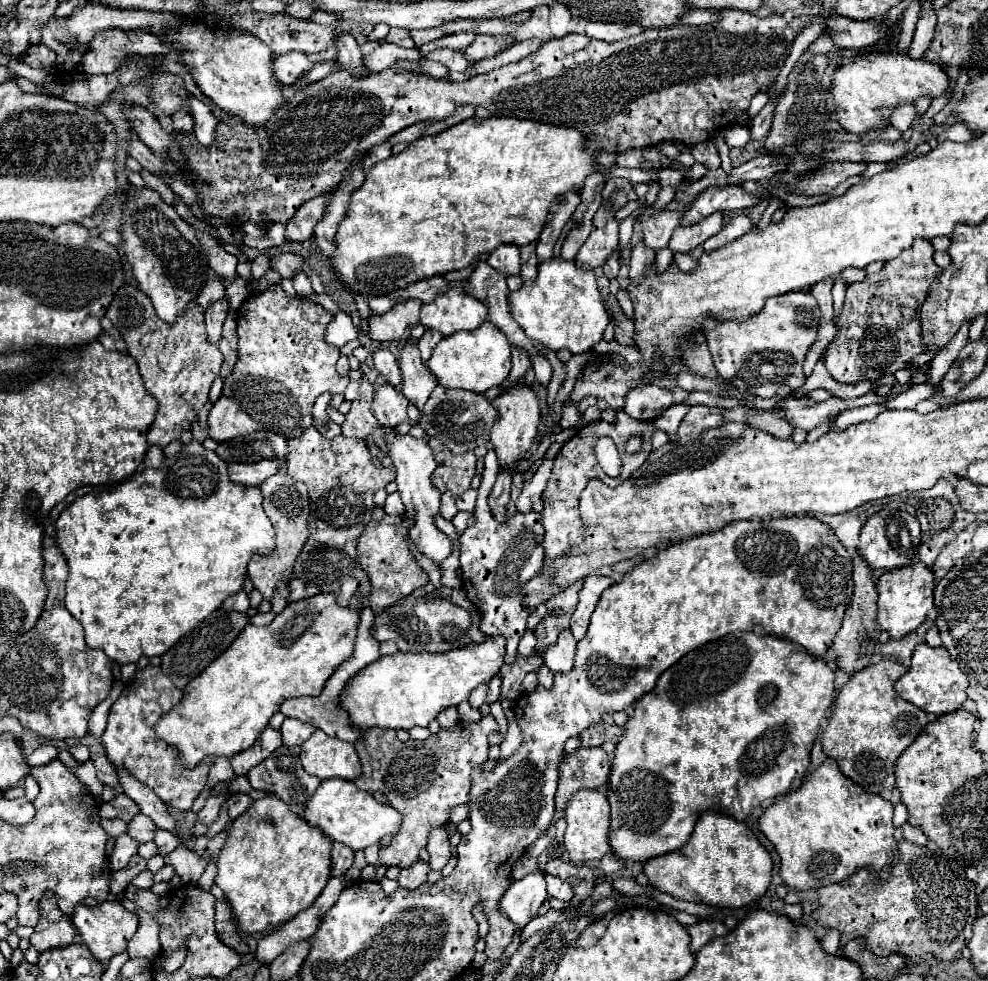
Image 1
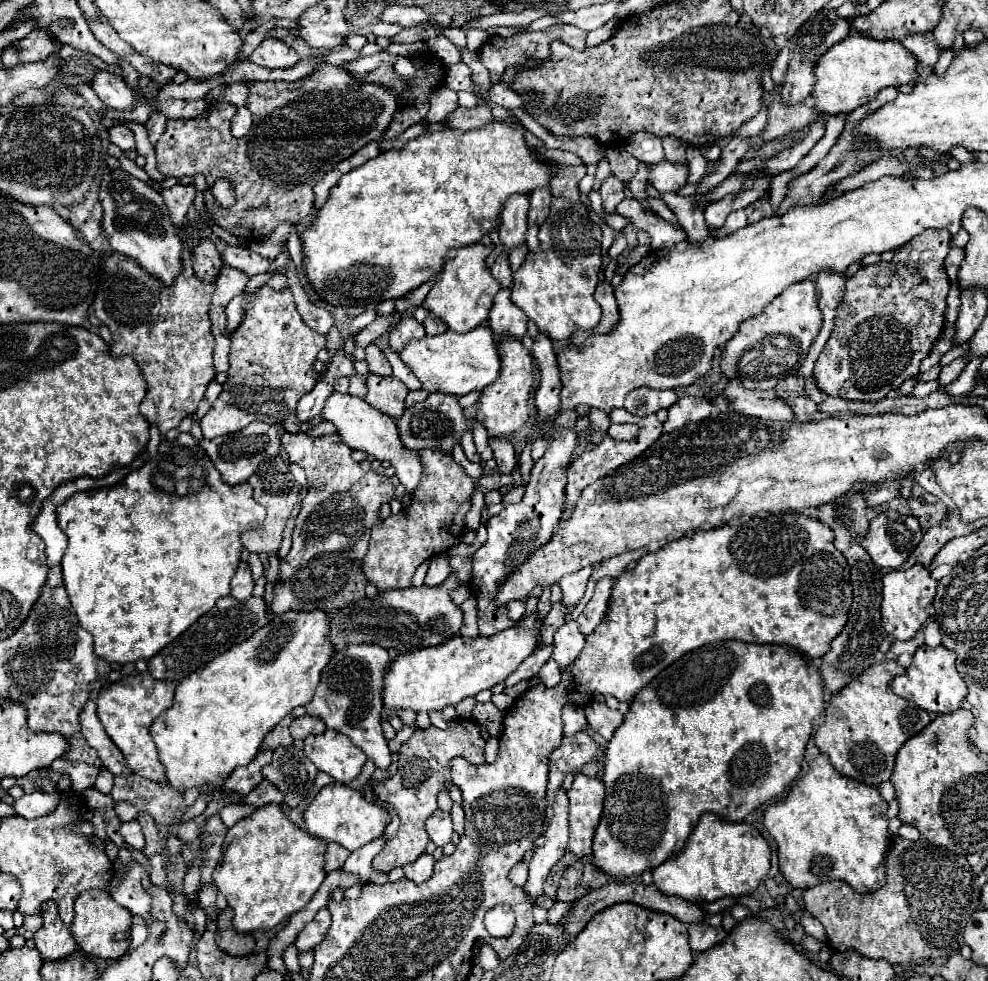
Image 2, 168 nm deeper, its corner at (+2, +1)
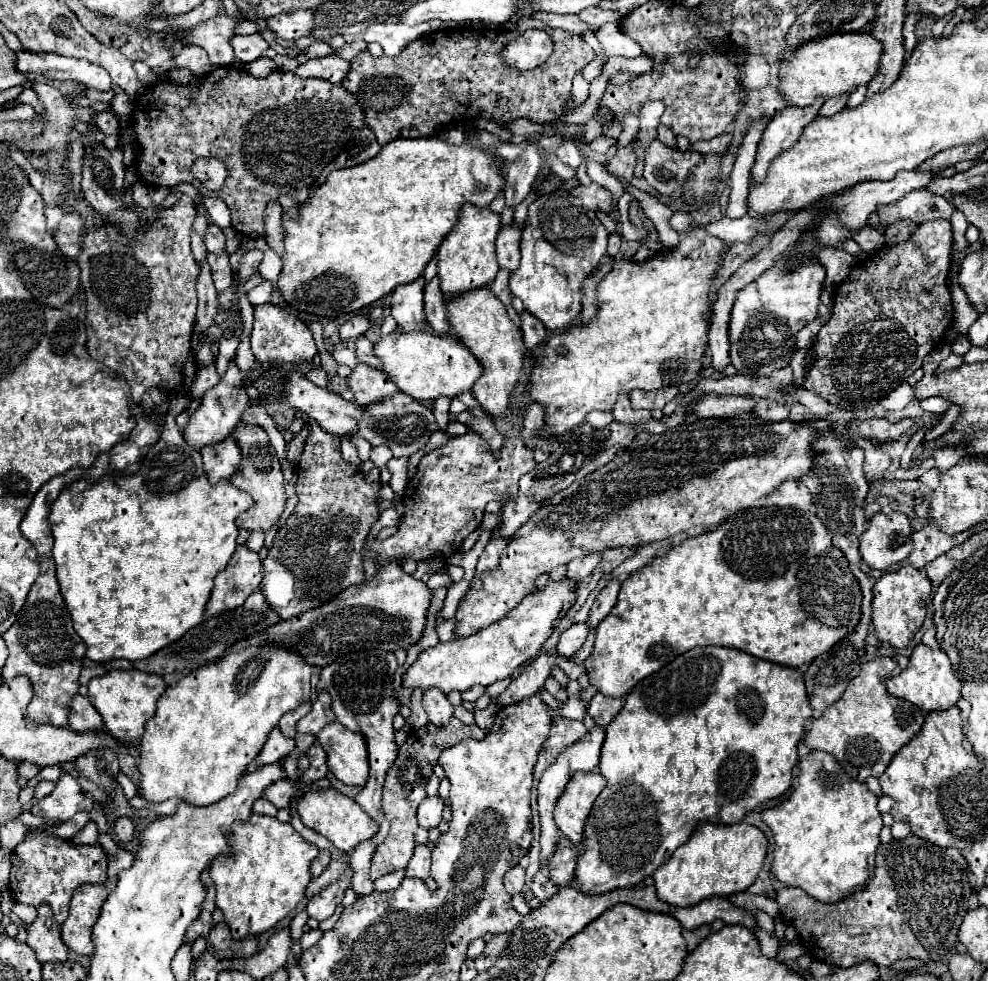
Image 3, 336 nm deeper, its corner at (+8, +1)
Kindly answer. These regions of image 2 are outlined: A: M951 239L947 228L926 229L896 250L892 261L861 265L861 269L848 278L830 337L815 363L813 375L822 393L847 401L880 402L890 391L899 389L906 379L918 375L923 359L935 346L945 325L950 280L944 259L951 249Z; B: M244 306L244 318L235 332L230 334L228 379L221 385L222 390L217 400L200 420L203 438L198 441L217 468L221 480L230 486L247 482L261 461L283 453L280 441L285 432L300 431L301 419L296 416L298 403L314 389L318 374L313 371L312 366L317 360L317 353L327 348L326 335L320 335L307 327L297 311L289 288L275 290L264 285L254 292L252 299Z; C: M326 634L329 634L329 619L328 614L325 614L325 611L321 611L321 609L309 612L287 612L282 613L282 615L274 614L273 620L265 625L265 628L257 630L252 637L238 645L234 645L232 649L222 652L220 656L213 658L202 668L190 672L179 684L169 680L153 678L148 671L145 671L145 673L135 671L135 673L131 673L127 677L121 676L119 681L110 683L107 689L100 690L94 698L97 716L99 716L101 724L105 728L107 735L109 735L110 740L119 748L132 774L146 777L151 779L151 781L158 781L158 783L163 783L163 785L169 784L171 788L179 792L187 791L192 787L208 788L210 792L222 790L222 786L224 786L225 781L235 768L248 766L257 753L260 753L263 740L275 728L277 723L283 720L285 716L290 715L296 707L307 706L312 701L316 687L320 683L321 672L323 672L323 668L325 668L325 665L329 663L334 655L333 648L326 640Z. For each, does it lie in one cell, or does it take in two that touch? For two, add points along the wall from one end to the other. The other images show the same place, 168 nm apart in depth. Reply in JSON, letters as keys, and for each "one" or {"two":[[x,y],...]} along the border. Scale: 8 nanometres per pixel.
{"A":"one","B":{"two":[[286,431],[279,423],[255,420],[235,432],[214,438],[203,438]]},"C":{"two":[[176,684],[172,703],[147,728],[168,783]]}}

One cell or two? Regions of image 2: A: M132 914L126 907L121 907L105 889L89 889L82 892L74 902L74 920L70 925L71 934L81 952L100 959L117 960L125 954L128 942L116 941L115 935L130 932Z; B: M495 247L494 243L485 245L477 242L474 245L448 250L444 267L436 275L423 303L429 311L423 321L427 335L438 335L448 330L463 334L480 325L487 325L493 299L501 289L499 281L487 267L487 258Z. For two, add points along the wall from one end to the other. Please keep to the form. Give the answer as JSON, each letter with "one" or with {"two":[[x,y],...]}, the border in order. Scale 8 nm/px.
{"A":"one","B":{"two":[[429,312],[440,318],[449,329]]}}

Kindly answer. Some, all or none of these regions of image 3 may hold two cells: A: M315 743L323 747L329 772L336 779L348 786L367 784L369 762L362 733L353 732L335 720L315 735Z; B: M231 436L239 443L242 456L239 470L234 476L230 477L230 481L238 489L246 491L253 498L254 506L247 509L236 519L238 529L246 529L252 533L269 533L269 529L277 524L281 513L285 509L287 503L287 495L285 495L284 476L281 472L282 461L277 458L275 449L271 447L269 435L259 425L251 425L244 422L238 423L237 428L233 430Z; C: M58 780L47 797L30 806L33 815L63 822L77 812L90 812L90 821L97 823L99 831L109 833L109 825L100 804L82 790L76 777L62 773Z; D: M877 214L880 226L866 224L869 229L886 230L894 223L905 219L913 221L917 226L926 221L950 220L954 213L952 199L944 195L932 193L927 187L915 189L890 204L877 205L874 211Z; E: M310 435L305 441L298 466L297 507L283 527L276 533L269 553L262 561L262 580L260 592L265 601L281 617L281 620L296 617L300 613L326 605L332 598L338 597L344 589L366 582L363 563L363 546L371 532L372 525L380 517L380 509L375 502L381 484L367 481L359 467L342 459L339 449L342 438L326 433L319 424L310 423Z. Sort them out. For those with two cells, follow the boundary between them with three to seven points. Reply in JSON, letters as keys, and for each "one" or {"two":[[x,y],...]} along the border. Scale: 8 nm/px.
{"A":"one","B":"one","C":"one","D":"one","E":"one"}

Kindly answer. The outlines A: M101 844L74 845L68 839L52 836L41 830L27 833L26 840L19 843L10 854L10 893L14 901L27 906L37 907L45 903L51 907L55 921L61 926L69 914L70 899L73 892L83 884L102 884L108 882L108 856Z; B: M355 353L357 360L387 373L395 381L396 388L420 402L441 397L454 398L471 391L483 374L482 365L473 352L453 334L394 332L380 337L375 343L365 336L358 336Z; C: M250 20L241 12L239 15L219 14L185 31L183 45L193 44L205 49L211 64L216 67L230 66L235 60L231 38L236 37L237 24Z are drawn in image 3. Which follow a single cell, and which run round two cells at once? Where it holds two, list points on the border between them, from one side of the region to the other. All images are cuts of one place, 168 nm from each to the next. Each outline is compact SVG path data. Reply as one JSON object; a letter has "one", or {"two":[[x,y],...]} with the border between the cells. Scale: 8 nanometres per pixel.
{"A":"one","B":{"two":[[374,343],[374,355],[381,362],[382,369]]},"C":"one"}

